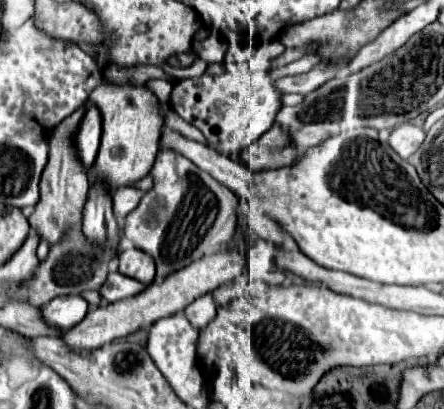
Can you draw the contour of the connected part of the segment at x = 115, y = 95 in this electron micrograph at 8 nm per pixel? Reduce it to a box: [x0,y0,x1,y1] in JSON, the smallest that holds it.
[89,82,163,194]

